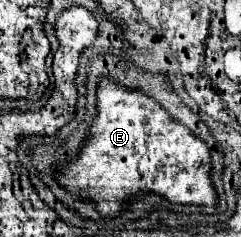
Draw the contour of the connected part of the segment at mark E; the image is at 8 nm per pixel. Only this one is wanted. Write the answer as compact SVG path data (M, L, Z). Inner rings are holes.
M100 80L98 116L90 126L90 142L84 146L78 160L62 162L62 176L58 178L58 182L78 192L82 198L94 200L102 216L116 216L120 210L126 208L124 202L142 190L152 190L156 194L162 194L164 198L176 204L214 206L216 192L208 174L210 174L210 152L202 140L194 138L188 128L172 120L168 112L152 98L140 92L128 92L126 88L116 86L110 80Z

